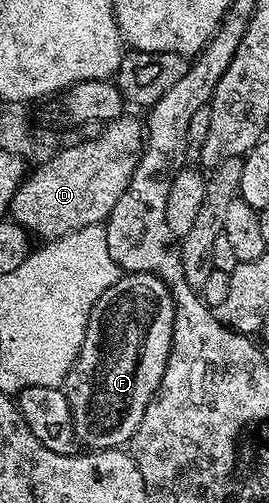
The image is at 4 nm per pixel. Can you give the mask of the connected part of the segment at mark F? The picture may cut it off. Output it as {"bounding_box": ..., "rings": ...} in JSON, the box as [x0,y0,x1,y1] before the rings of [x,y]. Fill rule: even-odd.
{"bounding_box":[64,272,174,451],"rings":[[[123,272],[118,281],[112,283],[100,299],[96,299],[86,324],[84,343],[64,382],[64,392],[74,420],[74,436],[81,444],[82,441],[86,444],[83,446],[94,451],[116,449],[125,446],[136,427],[140,427],[140,419],[144,419],[144,411],[160,387],[160,379],[168,363],[174,334],[174,306],[173,295],[164,291],[161,277],[154,273]]]}

